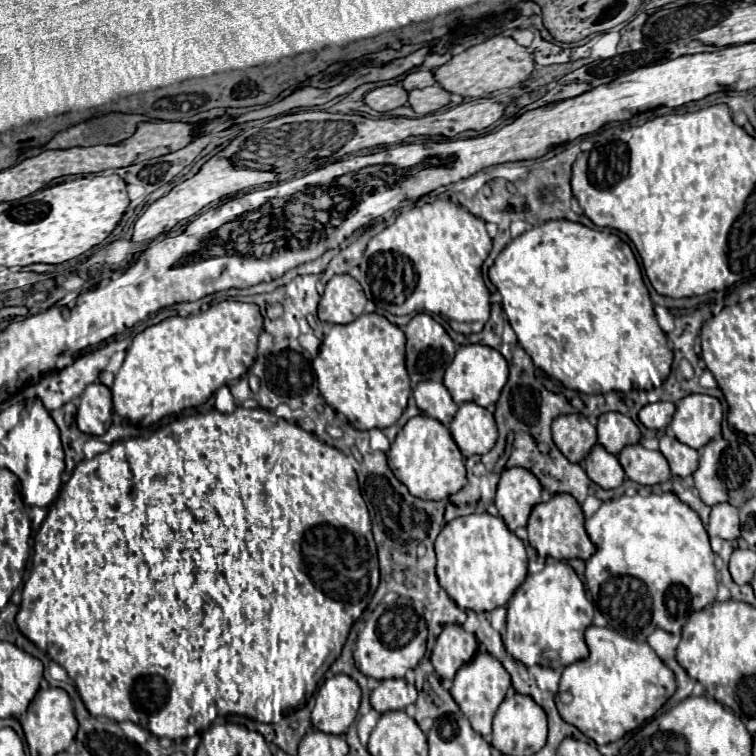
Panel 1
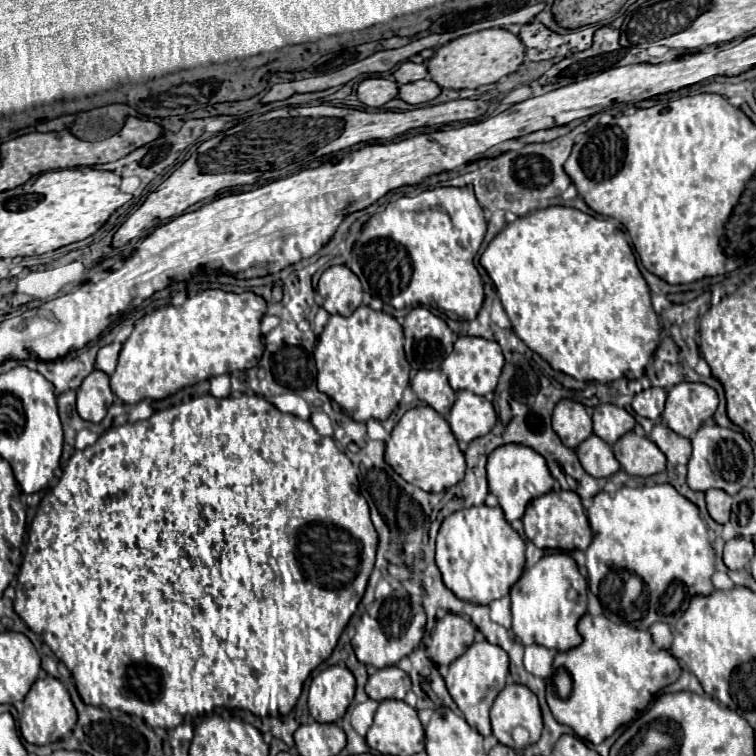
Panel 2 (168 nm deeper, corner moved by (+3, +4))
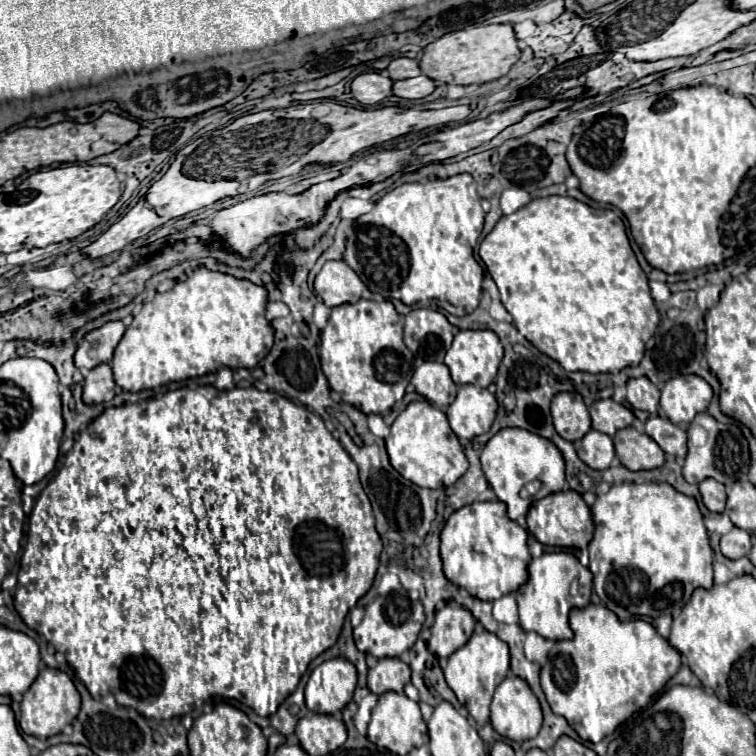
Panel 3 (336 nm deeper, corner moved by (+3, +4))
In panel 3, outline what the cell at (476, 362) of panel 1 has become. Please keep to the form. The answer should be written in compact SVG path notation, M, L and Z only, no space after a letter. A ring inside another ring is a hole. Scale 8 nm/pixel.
M465 329L455 335L453 345L449 347L449 351L445 355L445 365L449 367L451 377L457 385L475 383L481 387L489 387L495 381L501 359L503 359L503 345L501 345L497 333L493 333L489 329L475 329L475 331Z

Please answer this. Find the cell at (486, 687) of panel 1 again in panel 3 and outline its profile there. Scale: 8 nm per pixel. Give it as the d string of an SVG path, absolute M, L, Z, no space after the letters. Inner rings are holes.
M481 631L473 633L473 637L461 649L457 649L457 653L449 657L449 663L445 667L445 679L447 685L455 691L457 699L465 705L469 715L479 723L485 723L489 721L489 705L493 693L497 685L507 677L507 671L509 671L509 645L505 645L505 641L501 641L495 633Z

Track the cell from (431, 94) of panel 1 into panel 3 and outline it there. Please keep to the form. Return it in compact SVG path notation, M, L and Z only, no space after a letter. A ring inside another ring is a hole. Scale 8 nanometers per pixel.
M427 75L393 83L393 95L403 97L403 99L423 99L429 93L433 93L433 89L435 89L435 83Z

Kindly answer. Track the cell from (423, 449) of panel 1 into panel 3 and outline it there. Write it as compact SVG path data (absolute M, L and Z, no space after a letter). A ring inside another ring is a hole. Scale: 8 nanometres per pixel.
M427 401L409 403L391 425L391 435L385 439L385 443L391 465L405 479L409 479L419 487L429 487L429 489L449 487L469 467L457 435L449 427L447 415Z

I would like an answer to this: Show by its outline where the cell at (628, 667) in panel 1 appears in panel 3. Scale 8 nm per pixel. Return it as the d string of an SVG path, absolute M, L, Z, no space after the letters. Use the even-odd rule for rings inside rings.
M591 603L583 609L573 607L569 613L569 621L571 621L571 629L573 629L573 639L555 641L547 663L541 667L541 687L545 691L547 703L553 709L553 713L565 717L583 741L599 743L603 737L611 735L623 721L627 721L636 712L647 707L653 695L664 690L667 681L681 667L681 653L677 653L677 649L673 649L667 643L667 639L663 639L651 623L647 623L643 619L619 621L619 617L603 605ZM559 657L567 657L571 661L571 665L573 665L571 679L563 677L563 681L559 681L561 673L563 673L559 669L559 665L561 665Z

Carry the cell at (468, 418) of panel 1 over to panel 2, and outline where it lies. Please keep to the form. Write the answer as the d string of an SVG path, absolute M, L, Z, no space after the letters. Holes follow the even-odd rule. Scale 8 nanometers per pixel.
M459 391L457 401L451 409L449 427L457 441L471 443L477 437L487 435L495 427L495 411L493 405L475 393Z

